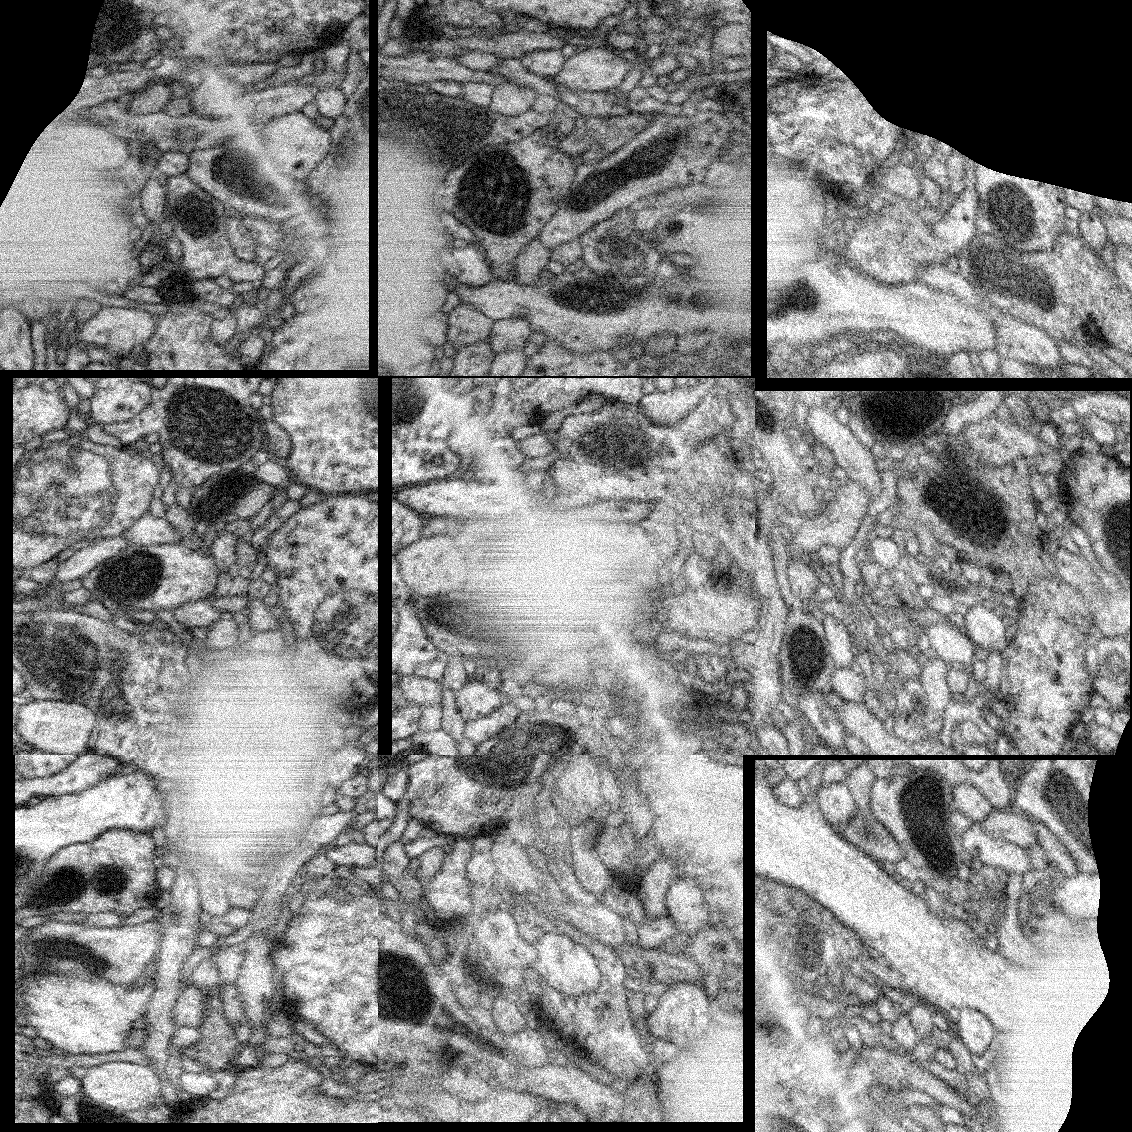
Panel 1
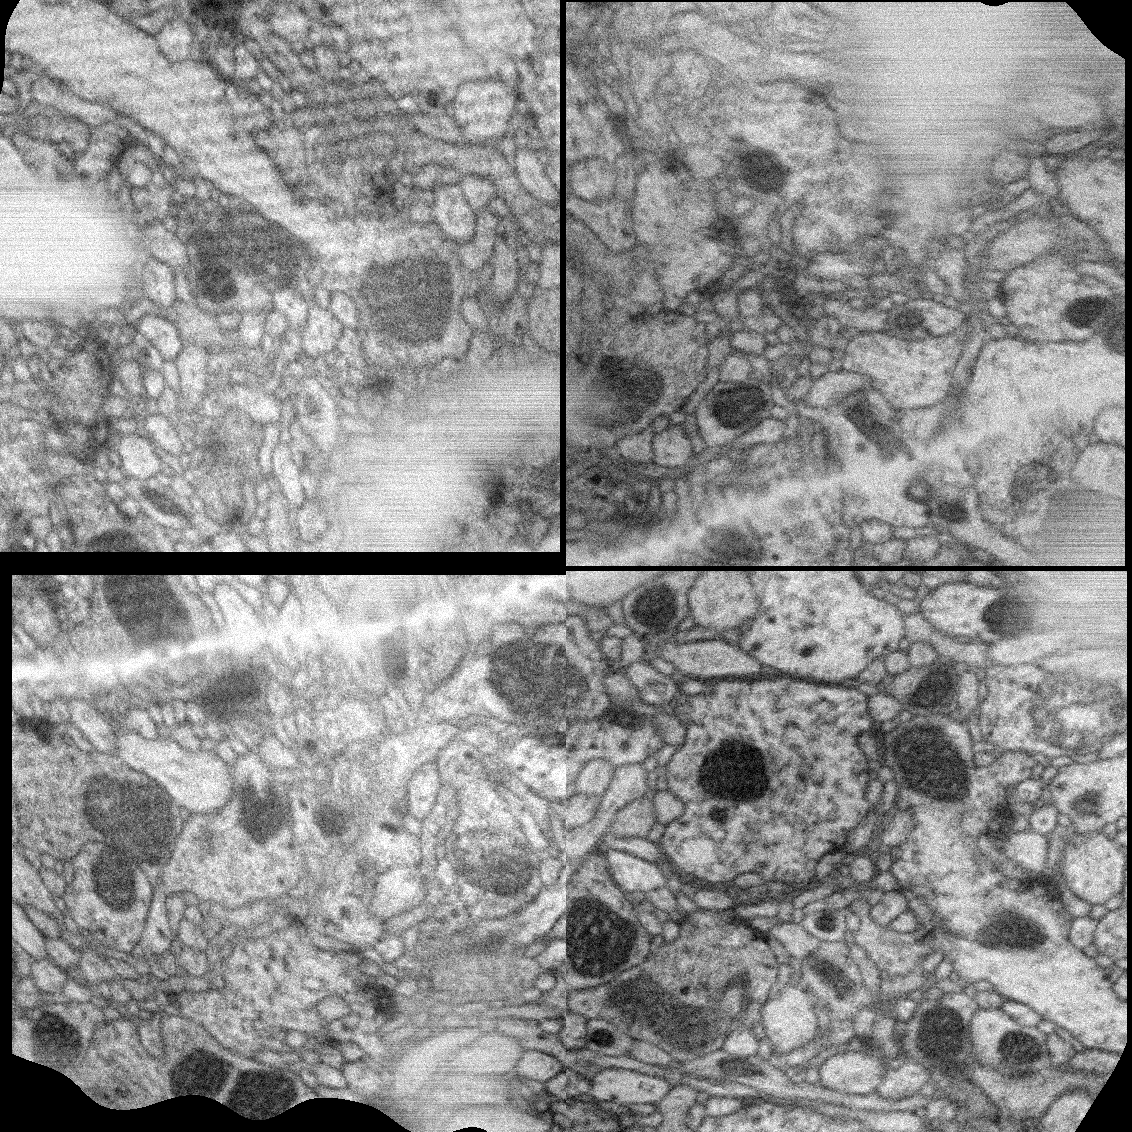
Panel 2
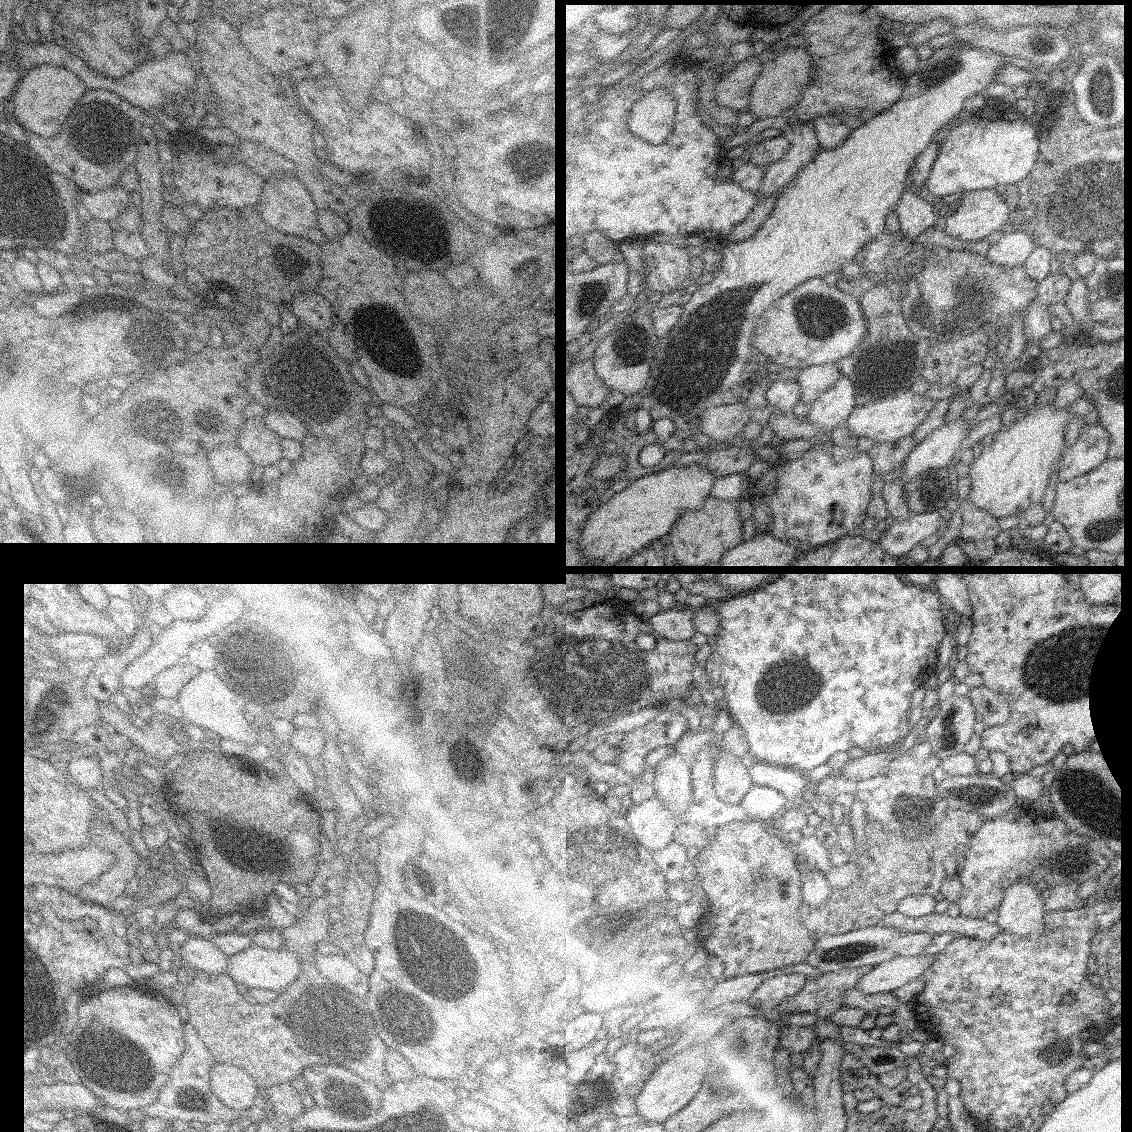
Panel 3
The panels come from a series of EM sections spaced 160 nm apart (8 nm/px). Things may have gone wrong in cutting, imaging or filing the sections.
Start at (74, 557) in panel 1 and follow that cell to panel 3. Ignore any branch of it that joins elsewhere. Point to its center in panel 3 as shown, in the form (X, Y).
(936, 451)

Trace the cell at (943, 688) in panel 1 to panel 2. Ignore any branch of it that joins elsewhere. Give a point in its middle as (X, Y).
(190, 360)

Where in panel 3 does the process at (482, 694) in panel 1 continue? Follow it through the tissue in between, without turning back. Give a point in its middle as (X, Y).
(581, 379)

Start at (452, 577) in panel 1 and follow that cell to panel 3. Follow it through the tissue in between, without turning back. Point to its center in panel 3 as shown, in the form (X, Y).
(701, 537)

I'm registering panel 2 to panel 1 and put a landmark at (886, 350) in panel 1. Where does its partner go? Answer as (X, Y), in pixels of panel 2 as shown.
(254, 752)

